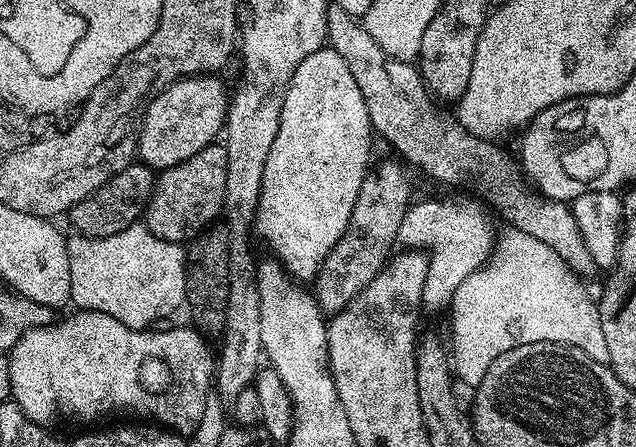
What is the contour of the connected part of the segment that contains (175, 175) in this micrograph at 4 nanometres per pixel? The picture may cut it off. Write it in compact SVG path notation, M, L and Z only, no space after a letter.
M219 144L201 148L197 156L189 156L189 160L162 171L155 179L155 190L145 211L148 232L163 242L187 244L198 238L220 217L225 200L226 171L227 153Z

